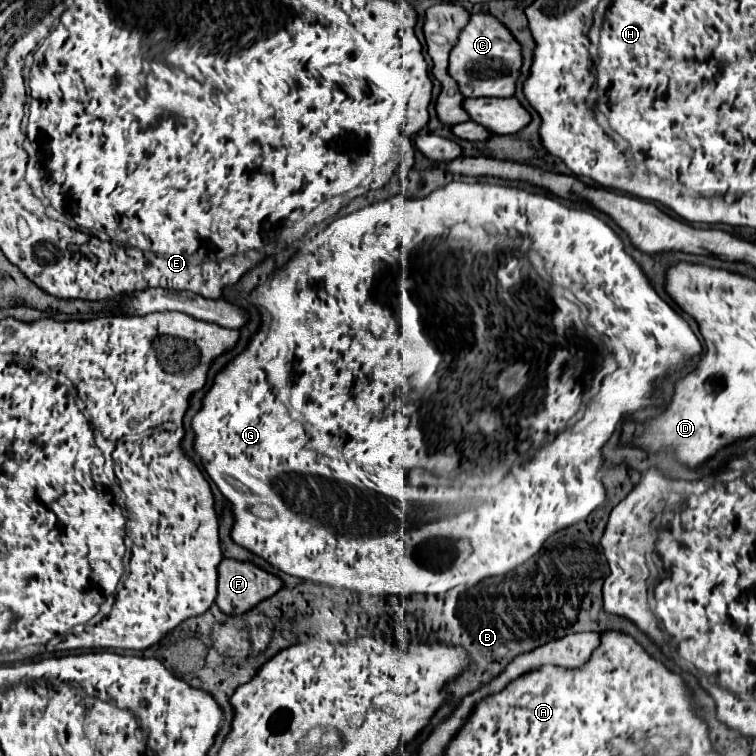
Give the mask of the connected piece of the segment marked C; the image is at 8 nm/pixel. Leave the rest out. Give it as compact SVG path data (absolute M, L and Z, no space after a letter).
M472 14L466 28L462 28L448 60L448 72L458 82L460 92L466 98L478 96L514 96L516 78L520 72L522 56L520 44L512 38L502 22L490 14Z

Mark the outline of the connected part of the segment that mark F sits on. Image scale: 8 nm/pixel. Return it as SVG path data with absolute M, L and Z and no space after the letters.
M224 558L218 566L216 606L224 614L244 614L258 602L280 590L282 582L274 574L250 564Z

